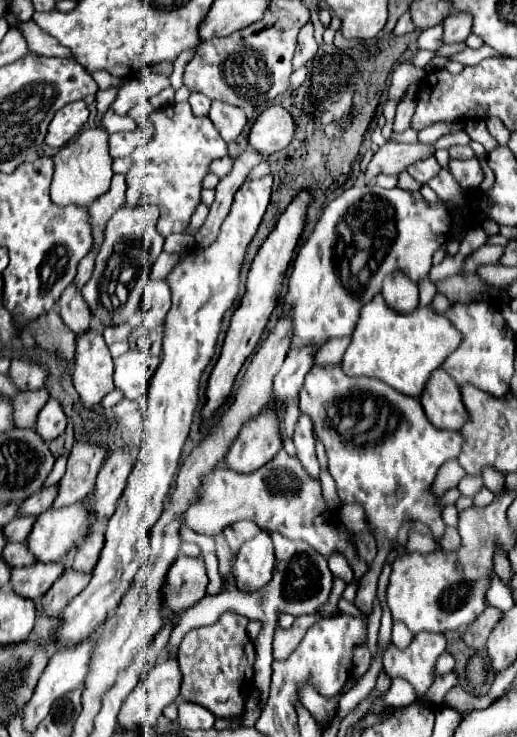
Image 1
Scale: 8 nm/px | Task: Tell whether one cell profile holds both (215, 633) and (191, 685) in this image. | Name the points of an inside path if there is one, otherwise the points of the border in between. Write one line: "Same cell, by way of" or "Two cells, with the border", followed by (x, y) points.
Same cell, by way of (201, 682)

